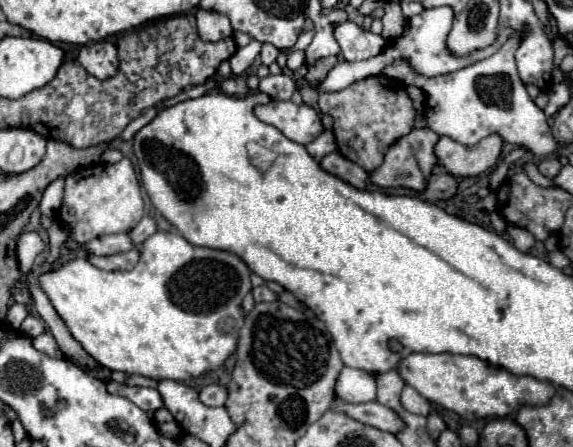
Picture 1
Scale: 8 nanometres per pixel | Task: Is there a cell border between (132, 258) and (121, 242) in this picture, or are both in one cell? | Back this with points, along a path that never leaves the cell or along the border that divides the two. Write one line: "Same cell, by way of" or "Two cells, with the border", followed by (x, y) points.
Two cells, with the border (85, 252), (91, 252), (92, 254), (97, 254), (98, 256), (109, 256), (112, 254), (129, 252), (130, 250), (133, 250), (135, 247)

